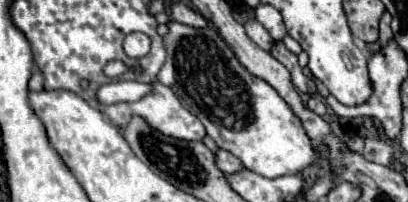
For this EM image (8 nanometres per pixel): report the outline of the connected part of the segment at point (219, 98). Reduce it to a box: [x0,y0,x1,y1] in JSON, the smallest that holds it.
[158,22,318,178]

